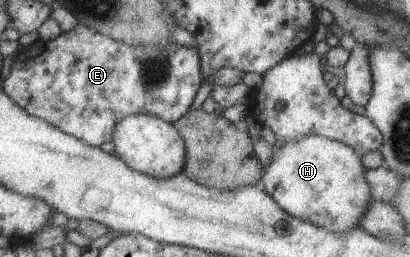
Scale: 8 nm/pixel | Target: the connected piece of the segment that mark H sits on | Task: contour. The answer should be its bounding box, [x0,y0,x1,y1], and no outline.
[261,136,369,234]

